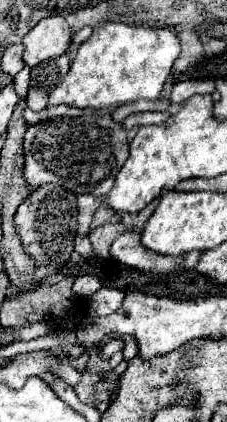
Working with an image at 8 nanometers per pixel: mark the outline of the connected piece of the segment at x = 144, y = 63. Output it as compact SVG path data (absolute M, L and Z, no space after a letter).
M100 24L94 28L92 36L80 44L66 78L52 90L50 104L68 104L80 110L110 110L128 102L158 100L178 54L180 40L176 38L176 32L162 24Z

